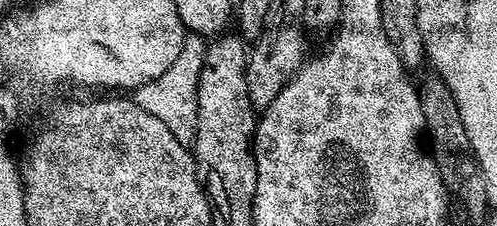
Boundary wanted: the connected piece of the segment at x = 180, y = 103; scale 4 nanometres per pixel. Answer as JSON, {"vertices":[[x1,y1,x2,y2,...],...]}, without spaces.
{"vertices":[[184,36,183,49,177,55,177,59,173,59,173,63,165,67,165,71,156,81,145,83,133,93,133,100,142,109,149,111,149,115,157,115,157,119,161,119,161,123,165,123,165,128,173,134,173,139,188,147,194,146,199,126,197,83,201,79,206,50,207,45,202,36]]}

